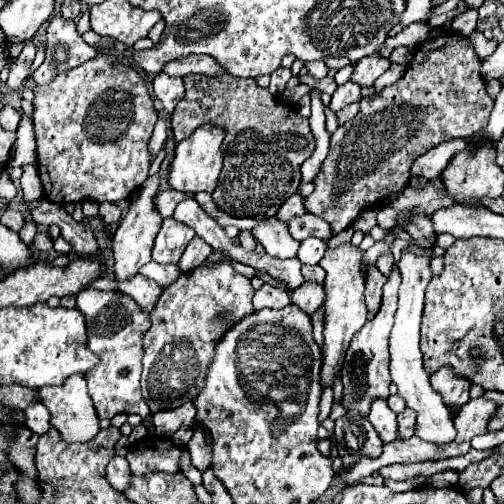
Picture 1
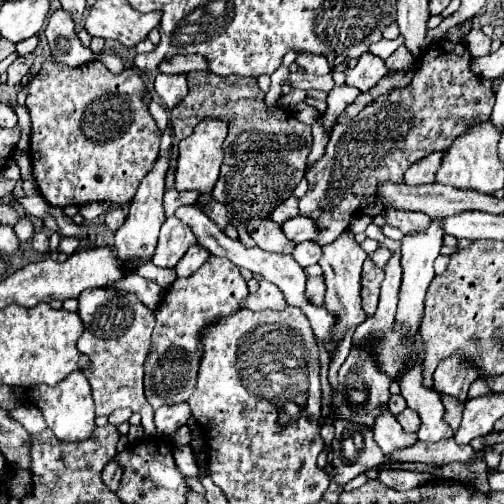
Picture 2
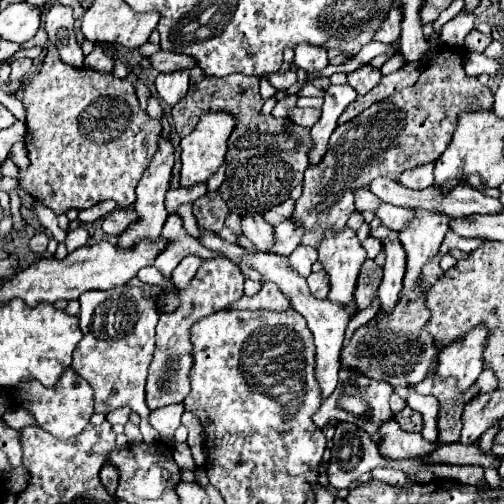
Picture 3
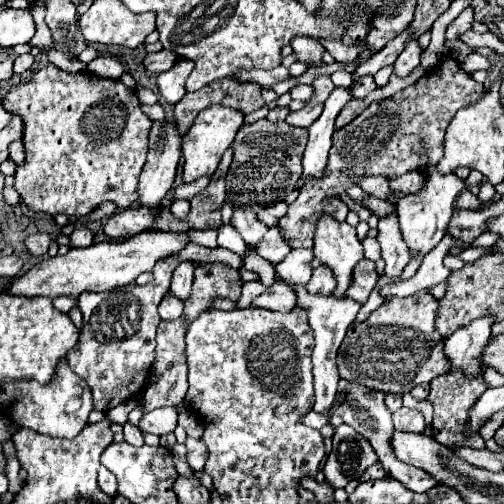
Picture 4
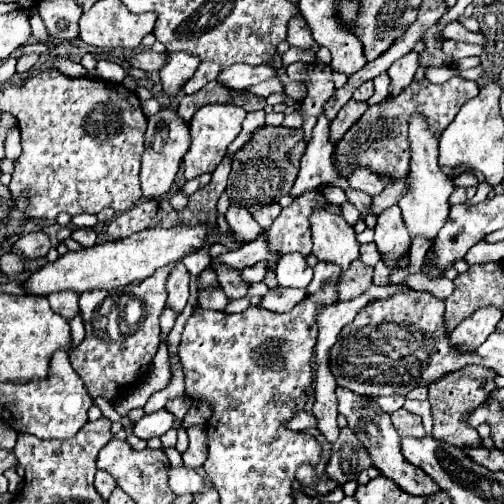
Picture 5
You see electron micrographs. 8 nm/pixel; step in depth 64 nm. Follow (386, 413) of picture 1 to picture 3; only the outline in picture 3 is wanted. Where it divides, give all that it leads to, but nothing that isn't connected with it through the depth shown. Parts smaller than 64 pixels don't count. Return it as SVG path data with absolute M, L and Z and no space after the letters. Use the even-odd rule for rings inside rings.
M388 420L388 424L384 424L384 428L380 428L380 440L378 440L378 448L386 458L416 458L424 464L430 464L428 460L424 460L424 454L428 454L434 444L426 442L420 432L404 432L394 420Z

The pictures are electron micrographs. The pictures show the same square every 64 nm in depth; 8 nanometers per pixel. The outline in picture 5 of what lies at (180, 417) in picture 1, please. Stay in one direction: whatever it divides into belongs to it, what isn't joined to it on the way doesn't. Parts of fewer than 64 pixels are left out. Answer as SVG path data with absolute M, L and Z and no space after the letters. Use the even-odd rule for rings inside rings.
M166 408L154 412L154 414L144 414L136 426L134 426L134 434L138 438L154 438L154 436L162 436L164 432L168 432L170 428L174 428L174 420L176 416L172 412L168 412Z

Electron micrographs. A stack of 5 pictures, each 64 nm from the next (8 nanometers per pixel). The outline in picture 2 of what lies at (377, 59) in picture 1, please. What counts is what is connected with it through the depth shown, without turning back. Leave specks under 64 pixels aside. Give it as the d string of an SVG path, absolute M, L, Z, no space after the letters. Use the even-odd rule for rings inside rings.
M364 54L360 56L358 64L350 70L346 70L346 84L348 86L356 86L358 90L370 90L372 86L376 86L376 82L388 72L386 64L382 58L374 56L374 54Z

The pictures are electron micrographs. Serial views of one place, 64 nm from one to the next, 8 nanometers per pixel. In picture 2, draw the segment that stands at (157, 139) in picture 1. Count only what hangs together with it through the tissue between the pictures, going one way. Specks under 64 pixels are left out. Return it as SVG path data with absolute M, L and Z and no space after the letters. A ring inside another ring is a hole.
M152 100L152 102L150 102L150 112L152 112L152 116L154 116L160 134L162 134L162 132L168 128L168 112L166 112L166 108Z

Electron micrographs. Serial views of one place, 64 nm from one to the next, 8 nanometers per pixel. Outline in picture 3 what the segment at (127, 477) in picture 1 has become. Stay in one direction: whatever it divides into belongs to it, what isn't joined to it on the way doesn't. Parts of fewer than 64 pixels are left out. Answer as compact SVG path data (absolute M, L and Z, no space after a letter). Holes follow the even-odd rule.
M104 464L102 466L102 470L100 470L100 480L102 480L102 486L110 492L110 494L114 494L114 490L116 490L116 486L118 486L118 472L116 472L116 466L112 466L112 464Z

